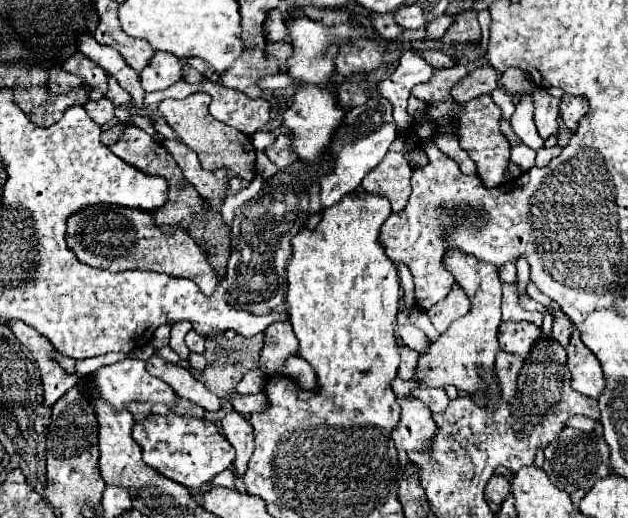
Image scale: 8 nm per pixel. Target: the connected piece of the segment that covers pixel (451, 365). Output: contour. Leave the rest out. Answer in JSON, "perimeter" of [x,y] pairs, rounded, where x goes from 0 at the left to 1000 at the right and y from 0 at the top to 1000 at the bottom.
{"perimeter":[[[713,479],[707,510],[723,529],[726,544],[742,560],[752,591],[748,602],[717,625],[717,633],[701,645],[694,660],[685,660],[685,680],[666,687],[662,707],[662,741],[678,741],[678,749],[710,749],[726,745],[745,761],[774,757],[774,741],[764,726],[764,714],[787,718],[787,691],[796,676],[793,664],[793,629],[796,629],[796,575],[799,544],[793,537],[793,517],[783,510],[764,506],[755,494],[745,494],[726,479]]]}

